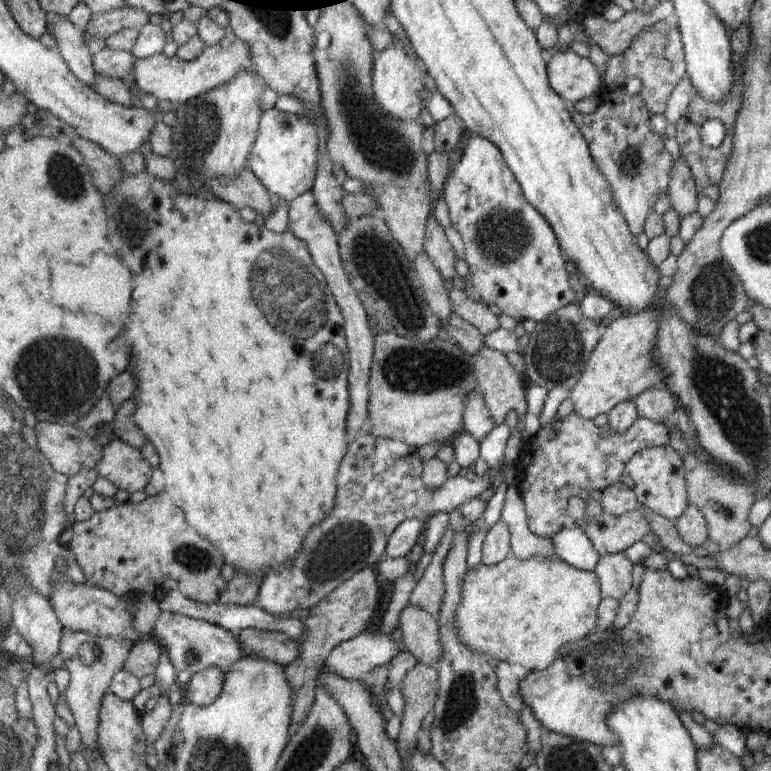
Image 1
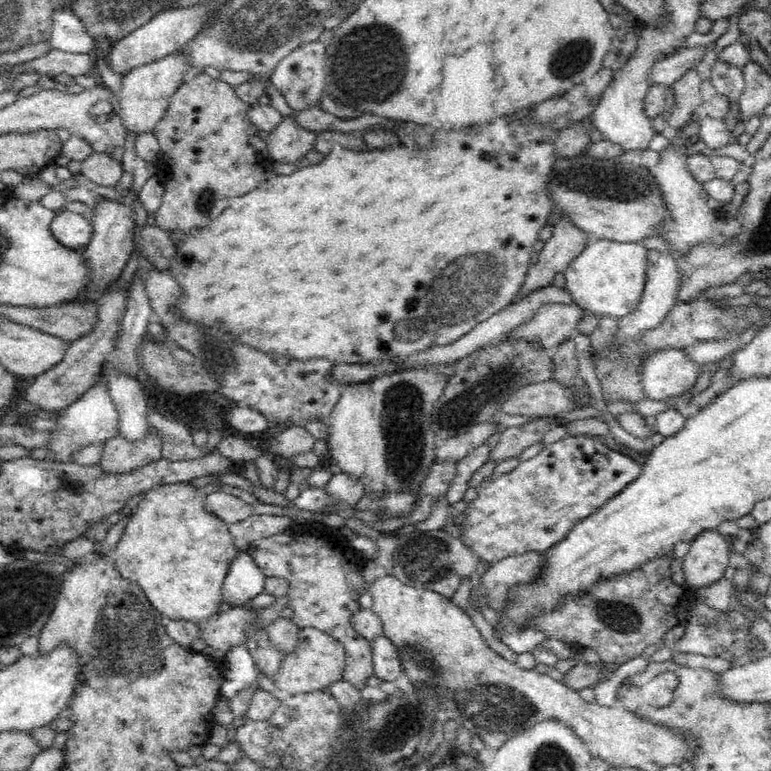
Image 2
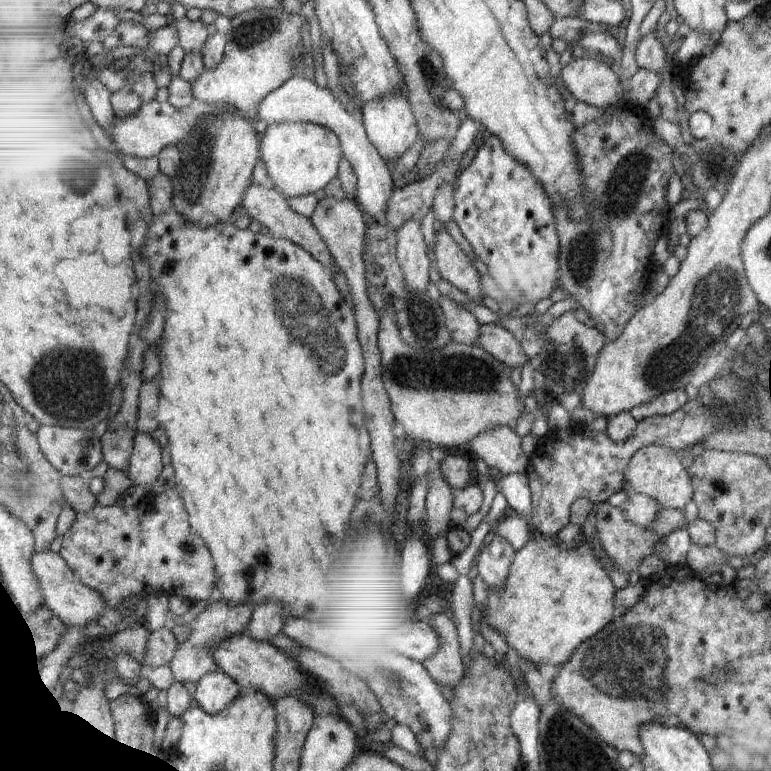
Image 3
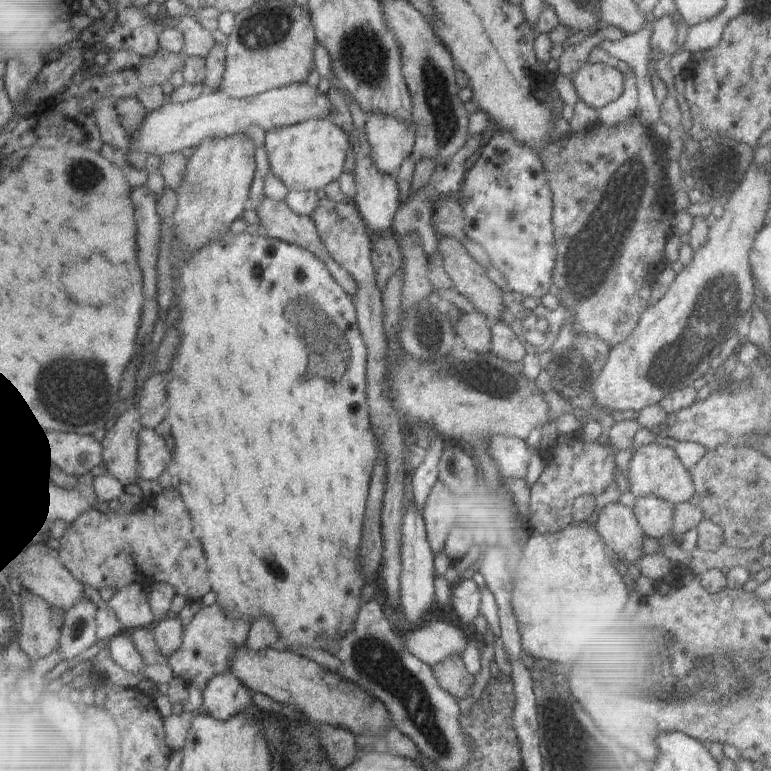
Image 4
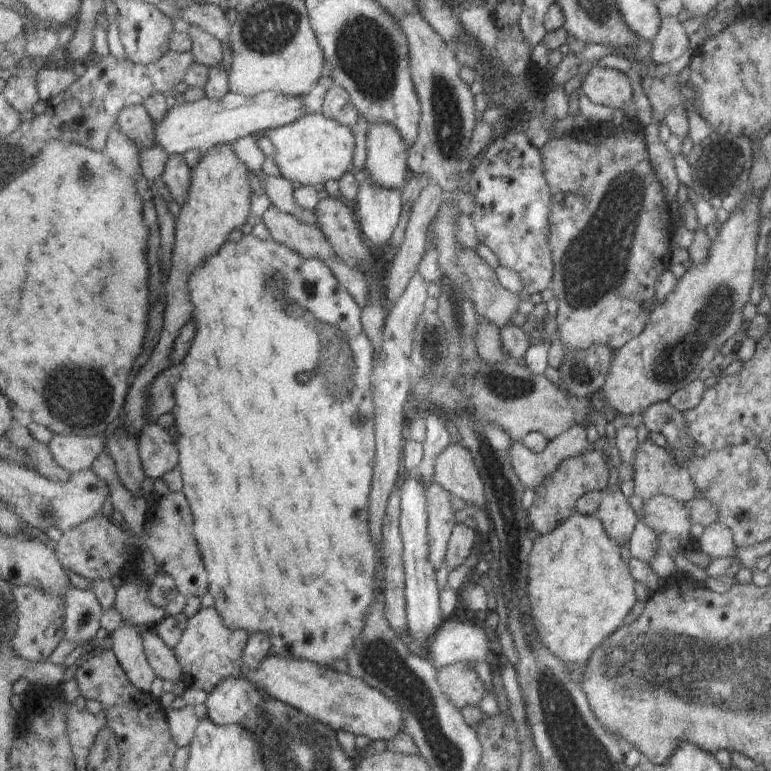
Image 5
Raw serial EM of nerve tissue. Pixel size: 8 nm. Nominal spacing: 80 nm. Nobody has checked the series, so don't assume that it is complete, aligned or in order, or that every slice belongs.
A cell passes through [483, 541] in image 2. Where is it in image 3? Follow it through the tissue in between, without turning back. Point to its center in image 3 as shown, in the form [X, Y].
[502, 209]

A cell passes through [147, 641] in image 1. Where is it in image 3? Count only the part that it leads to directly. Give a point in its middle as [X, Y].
[162, 645]

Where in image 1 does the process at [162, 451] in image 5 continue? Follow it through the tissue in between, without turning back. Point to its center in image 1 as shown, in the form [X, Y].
[125, 464]

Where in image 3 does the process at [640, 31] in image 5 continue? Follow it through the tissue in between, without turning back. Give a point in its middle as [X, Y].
[599, 8]

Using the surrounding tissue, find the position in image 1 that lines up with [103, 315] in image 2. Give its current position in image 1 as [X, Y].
[296, 663]

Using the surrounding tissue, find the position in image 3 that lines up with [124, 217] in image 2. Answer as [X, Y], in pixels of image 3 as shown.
[200, 635]

